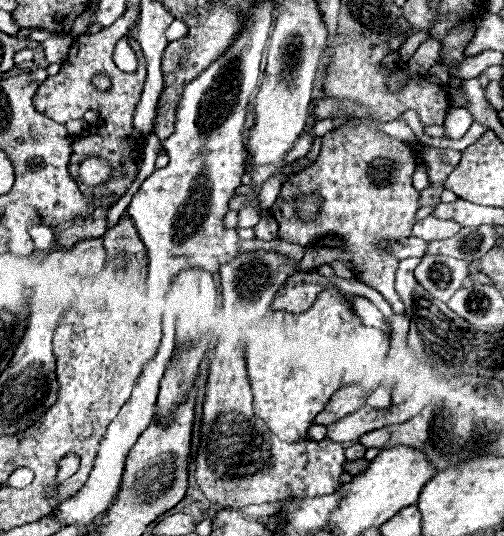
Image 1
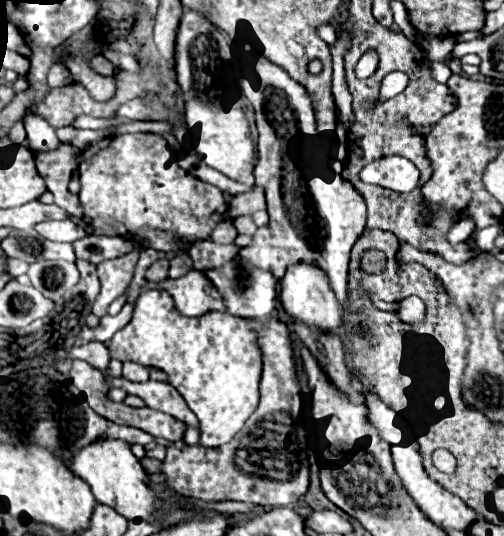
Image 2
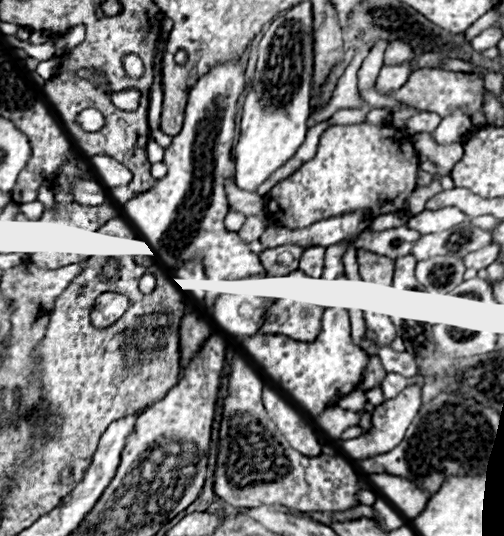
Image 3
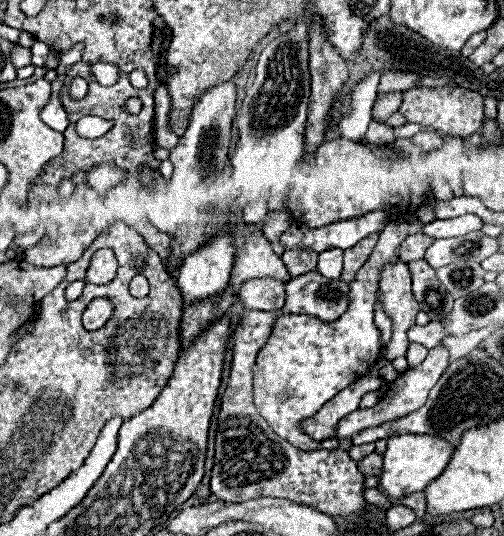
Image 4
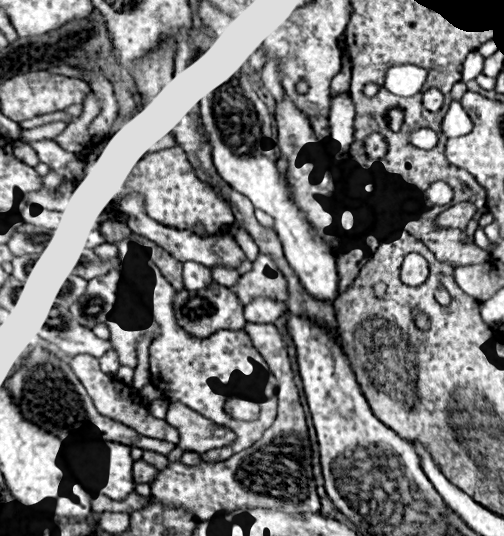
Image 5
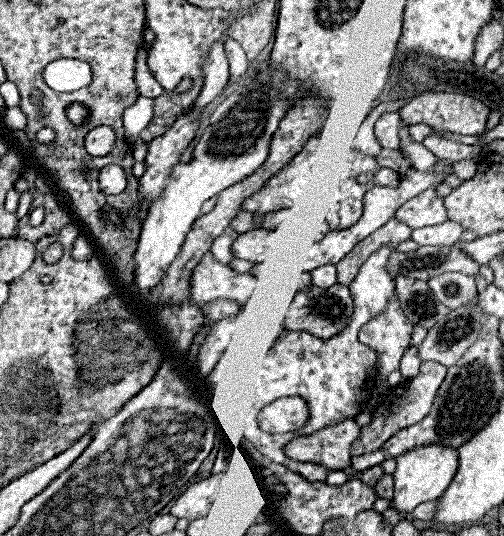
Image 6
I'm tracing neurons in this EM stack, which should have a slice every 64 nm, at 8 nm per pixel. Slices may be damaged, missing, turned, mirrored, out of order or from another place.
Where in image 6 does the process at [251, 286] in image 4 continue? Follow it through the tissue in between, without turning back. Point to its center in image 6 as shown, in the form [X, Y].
[218, 310]

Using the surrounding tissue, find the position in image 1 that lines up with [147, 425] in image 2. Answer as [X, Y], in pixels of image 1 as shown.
[365, 427]

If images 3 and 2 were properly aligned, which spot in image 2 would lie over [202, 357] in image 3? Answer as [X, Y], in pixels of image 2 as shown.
[317, 362]

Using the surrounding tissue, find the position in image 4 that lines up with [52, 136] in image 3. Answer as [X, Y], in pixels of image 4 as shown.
[30, 166]

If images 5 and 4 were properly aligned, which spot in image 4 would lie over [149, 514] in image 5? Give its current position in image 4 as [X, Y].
[370, 507]

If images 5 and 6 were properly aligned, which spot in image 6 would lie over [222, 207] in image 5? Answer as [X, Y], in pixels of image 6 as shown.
[256, 199]

